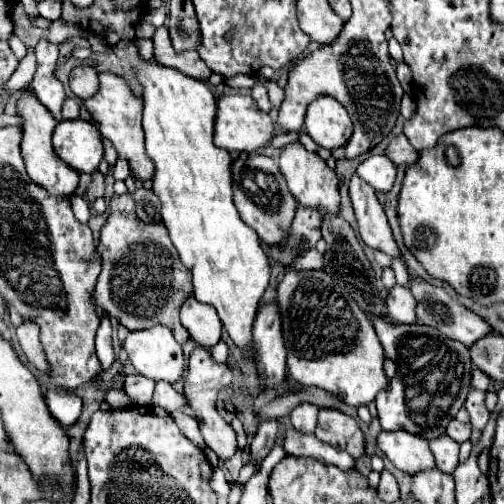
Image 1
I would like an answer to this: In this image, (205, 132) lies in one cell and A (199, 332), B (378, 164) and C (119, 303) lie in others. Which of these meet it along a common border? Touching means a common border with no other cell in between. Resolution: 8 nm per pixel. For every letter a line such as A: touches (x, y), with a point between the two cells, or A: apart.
A: touches (210, 305)
B: apart
C: touches (179, 257)

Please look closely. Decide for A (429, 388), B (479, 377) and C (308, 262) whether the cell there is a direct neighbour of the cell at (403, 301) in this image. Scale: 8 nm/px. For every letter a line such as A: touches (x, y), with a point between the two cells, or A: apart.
A: touches (404, 323)
B: apart
C: apart

